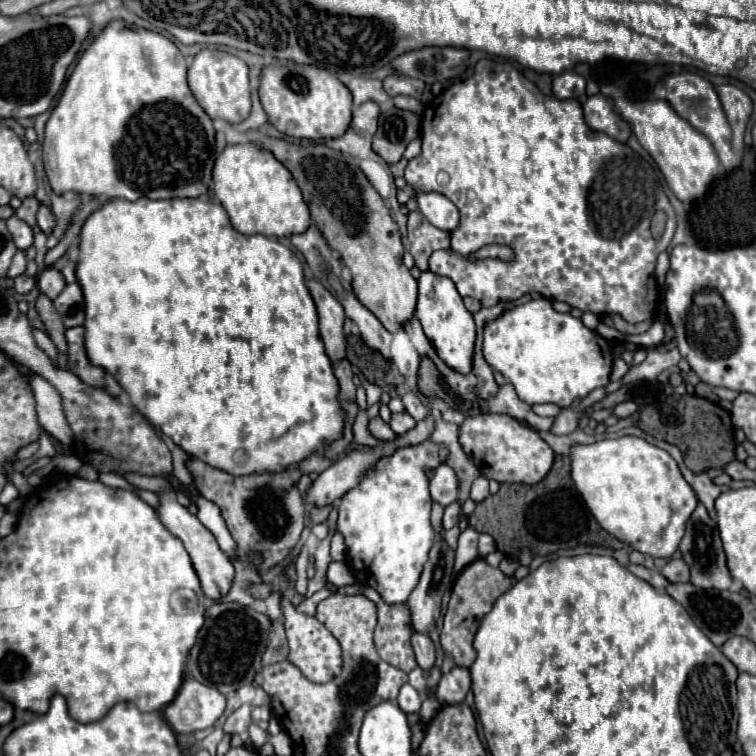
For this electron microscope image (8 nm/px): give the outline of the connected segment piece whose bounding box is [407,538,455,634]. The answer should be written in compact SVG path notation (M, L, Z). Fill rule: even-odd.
M437 538L429 550L419 582L407 600L415 632L429 634L435 628L435 622L441 616L441 598L453 584L453 560L455 552L443 538Z

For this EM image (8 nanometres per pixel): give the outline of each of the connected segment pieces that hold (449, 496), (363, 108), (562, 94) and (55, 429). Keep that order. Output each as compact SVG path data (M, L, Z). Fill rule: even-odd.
M447 464L435 468L435 476L431 480L431 498L441 506L449 506L459 496L459 476Z
M365 102L365 104L361 104L359 108L355 108L351 126L353 126L355 130L367 132L367 134L375 134L379 112L381 112L381 110L379 110L379 106L377 106L375 102Z
M563 72L553 78L553 96L563 98L581 98L585 94L585 80L577 72Z
M31 374L29 376L35 400L37 400L37 416L39 416L39 424L43 426L43 430L55 438L57 442L61 442L63 446L71 446L73 442L73 430L69 428L69 422L63 414L63 406L61 406L61 396L59 392L41 376Z

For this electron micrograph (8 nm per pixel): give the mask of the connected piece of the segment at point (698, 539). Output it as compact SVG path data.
M701 502L697 504L695 512L691 514L691 518L685 524L685 536L679 544L679 550L691 568L691 584L705 586L705 588L717 588L717 590L727 590L731 586L733 580L731 580L731 574L725 564L725 552L721 546L719 530L717 530L715 522L709 518L709 514Z

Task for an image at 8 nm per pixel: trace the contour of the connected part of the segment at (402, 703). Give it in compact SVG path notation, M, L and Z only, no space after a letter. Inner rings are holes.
M405 684L405 686L401 688L399 696L397 696L397 704L399 704L399 708L401 708L403 712L407 712L407 714L411 714L411 712L419 712L419 708L421 708L419 692L417 692L413 686Z

